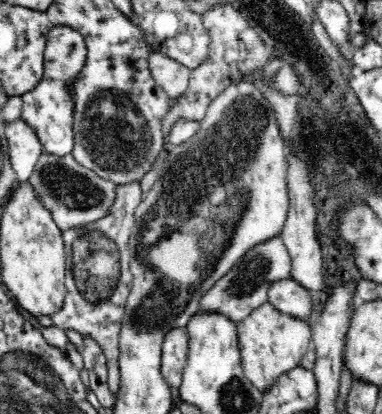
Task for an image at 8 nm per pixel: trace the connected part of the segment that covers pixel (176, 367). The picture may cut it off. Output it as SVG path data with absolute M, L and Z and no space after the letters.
M186 328L172 329L162 343L161 372L171 386L179 387L188 360L188 337Z

